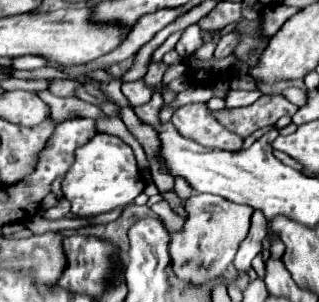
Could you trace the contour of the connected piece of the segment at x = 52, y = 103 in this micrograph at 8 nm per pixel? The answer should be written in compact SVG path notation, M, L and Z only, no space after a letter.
M48 90L38 92L37 95L49 106L50 115L56 121L56 126L74 117L97 119L104 116L98 106L86 103L76 97L58 97Z

